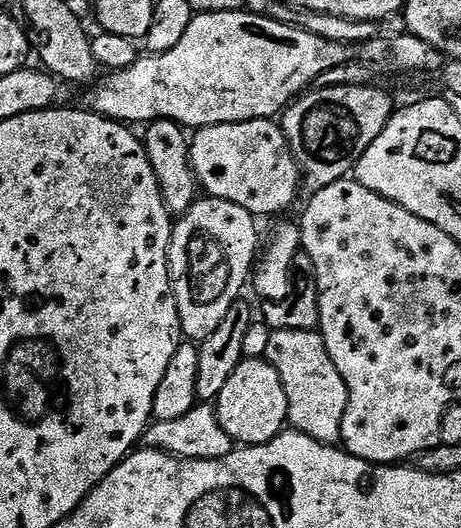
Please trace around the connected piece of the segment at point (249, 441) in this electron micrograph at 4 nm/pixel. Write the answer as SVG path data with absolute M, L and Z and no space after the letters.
M244 358L231 373L230 379L216 397L214 406L222 429L230 433L236 445L262 445L285 430L288 423L286 389L282 389L282 377L278 377L278 369L274 369L274 365L270 365L265 358Z

